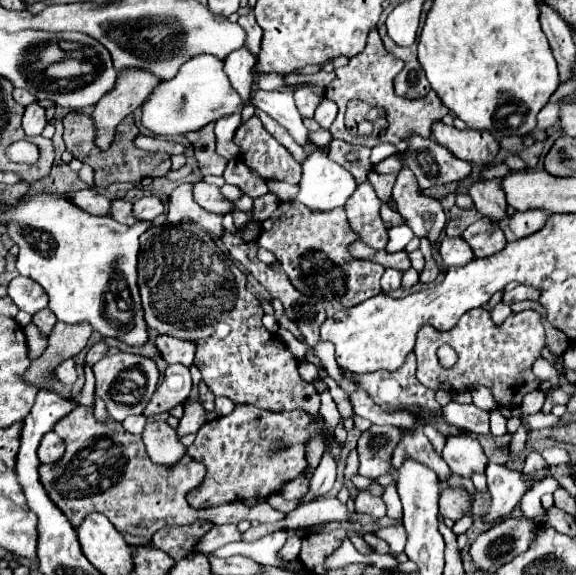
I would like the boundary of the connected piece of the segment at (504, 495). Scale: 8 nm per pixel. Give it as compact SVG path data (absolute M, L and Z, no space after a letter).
M488 463L486 479L492 505L484 521L498 521L500 517L508 515L518 505L522 495L534 485L534 477L496 463Z

